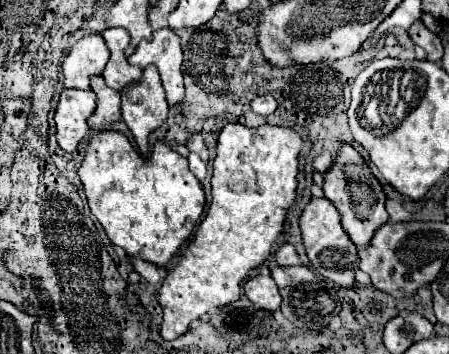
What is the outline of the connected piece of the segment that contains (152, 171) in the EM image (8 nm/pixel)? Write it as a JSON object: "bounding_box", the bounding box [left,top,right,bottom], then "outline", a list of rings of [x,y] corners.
{"bounding_box":[78,132,204,266],"outline":[[[100,132],[92,136],[86,146],[86,158],[78,170],[78,176],[84,186],[84,194],[88,198],[88,206],[92,214],[98,218],[102,228],[106,230],[110,242],[114,246],[124,248],[124,252],[132,258],[142,258],[156,266],[166,266],[176,252],[188,242],[194,232],[200,214],[204,212],[204,190],[196,176],[188,170],[188,160],[174,152],[168,144],[156,142],[154,152],[150,152],[144,160],[140,152],[134,150],[130,140],[120,132]]]}

